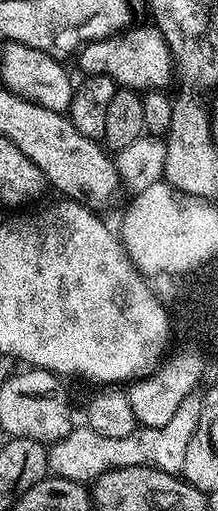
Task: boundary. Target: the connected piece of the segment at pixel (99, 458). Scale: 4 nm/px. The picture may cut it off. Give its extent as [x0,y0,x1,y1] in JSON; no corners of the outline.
[47,394,202,485]

